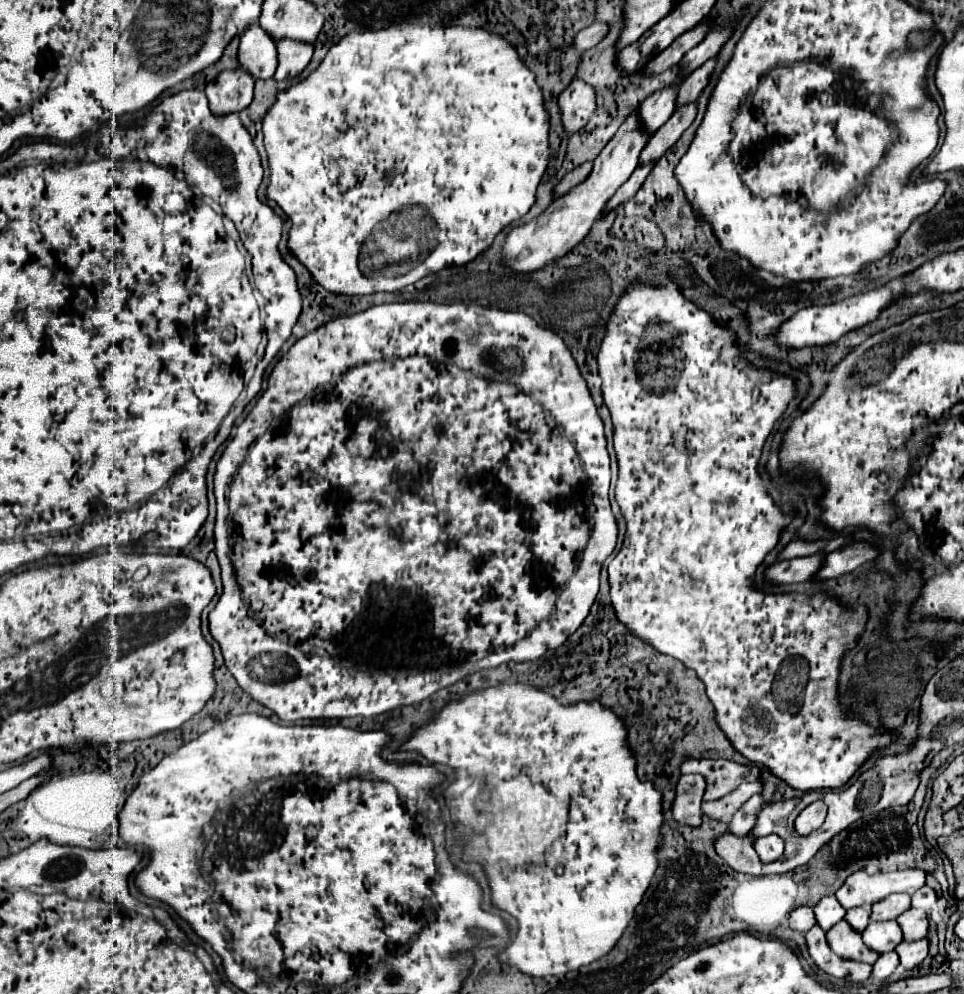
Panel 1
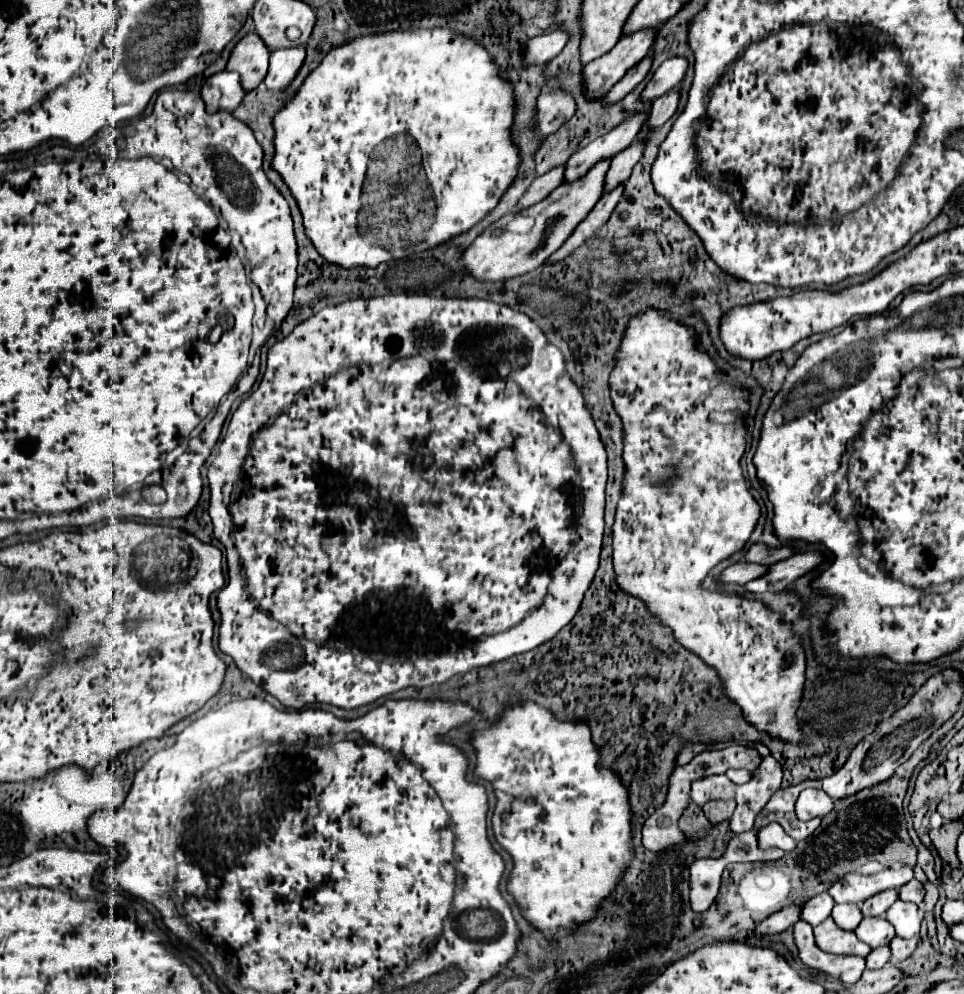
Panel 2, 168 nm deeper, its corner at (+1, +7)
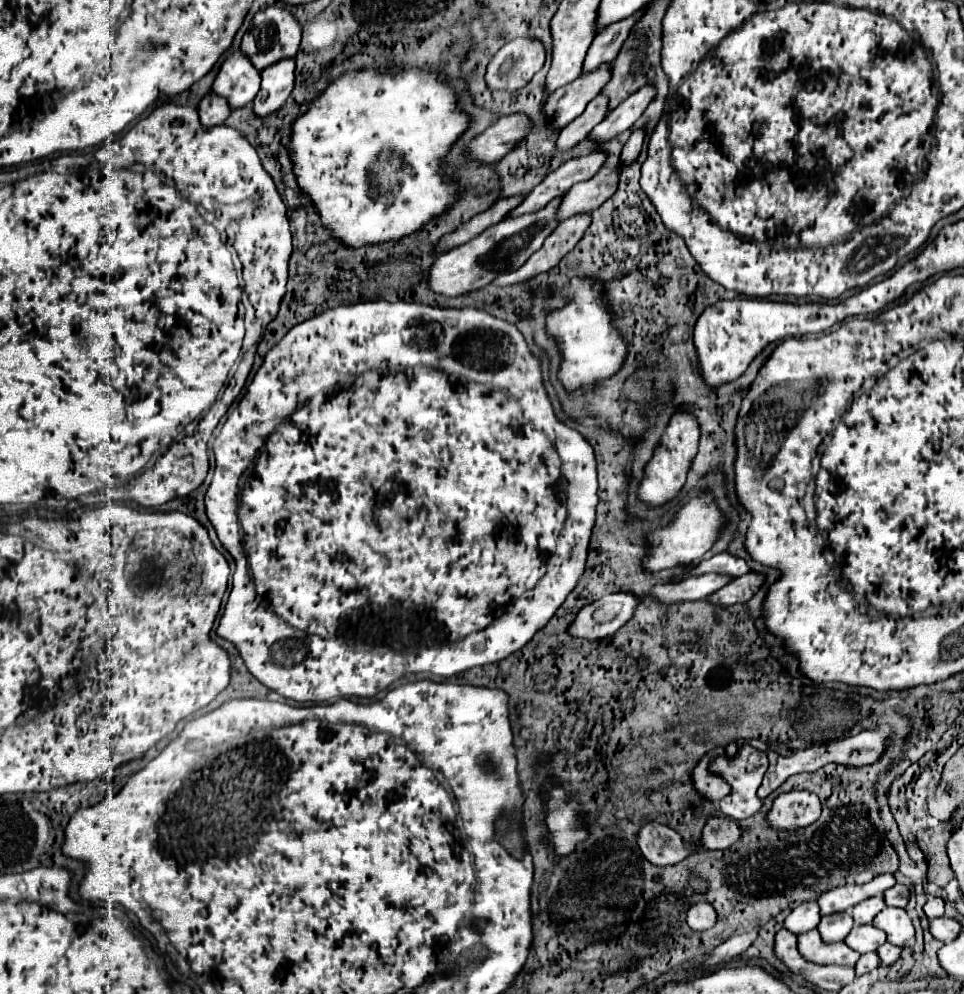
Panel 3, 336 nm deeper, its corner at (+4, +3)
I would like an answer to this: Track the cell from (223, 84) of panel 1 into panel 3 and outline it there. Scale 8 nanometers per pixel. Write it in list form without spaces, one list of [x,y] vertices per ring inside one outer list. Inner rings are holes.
[[[209,92],[201,102],[199,102],[199,122],[205,130],[213,128],[213,126],[219,126],[223,124],[229,114],[231,114],[231,108],[227,104],[225,98],[217,96],[215,92]]]

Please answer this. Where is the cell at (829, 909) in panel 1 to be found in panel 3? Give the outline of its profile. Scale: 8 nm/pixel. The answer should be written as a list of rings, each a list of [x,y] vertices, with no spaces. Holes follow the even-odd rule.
[[[809,900],[809,902],[803,902],[799,904],[797,908],[791,910],[791,914],[785,918],[785,928],[789,932],[795,932],[795,934],[803,934],[807,930],[813,930],[817,928],[821,916],[819,916],[819,908],[817,908],[817,902]]]

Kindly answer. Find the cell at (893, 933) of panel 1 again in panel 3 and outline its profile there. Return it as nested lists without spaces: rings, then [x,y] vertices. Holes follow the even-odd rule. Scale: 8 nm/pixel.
[[[853,926],[849,936],[845,938],[845,944],[853,948],[859,954],[867,954],[877,950],[881,944],[885,944],[885,932],[869,926]]]

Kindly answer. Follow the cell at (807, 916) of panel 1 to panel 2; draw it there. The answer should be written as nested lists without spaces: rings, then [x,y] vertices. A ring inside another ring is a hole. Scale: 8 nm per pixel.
[[[786,904],[784,908],[780,908],[772,916],[768,916],[764,922],[760,922],[758,932],[760,934],[780,934],[780,932],[784,932],[786,928],[796,924],[796,920],[800,920],[800,908],[802,908],[800,904]]]

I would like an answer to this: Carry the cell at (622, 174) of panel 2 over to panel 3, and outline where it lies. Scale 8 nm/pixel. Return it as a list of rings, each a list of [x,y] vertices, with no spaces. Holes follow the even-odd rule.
[[[601,168],[593,178],[575,184],[561,202],[561,212],[557,212],[557,220],[565,220],[573,214],[593,212],[599,208],[609,196],[615,194],[619,182],[617,168]]]

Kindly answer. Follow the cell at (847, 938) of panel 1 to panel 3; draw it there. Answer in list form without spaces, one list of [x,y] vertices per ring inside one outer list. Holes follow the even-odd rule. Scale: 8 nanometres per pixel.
[[[809,930],[797,936],[797,950],[805,960],[821,966],[855,966],[859,954],[851,950],[845,942],[827,944],[821,940],[817,930]]]

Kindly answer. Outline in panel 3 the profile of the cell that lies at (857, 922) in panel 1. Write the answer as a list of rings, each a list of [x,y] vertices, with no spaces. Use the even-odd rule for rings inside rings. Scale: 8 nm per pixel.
[[[837,912],[823,916],[817,930],[825,942],[841,942],[849,934],[851,926],[853,926],[853,918],[849,916],[849,912]]]

